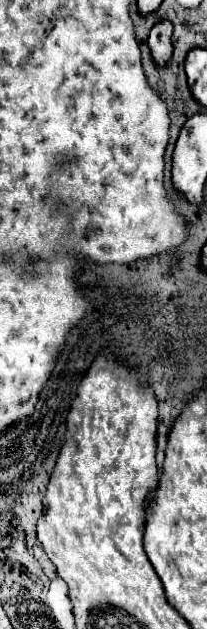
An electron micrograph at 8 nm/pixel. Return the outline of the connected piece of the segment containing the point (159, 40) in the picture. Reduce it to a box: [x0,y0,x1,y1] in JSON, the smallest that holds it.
[147,21,173,67]

